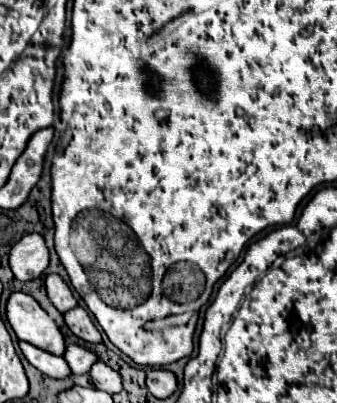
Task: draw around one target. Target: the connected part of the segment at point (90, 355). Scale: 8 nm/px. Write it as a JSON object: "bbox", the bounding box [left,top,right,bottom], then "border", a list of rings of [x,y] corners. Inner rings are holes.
{"bbox":[64,345,98,375],"border":[[[68,345],[66,353],[64,353],[64,359],[68,361],[74,375],[88,373],[92,369],[92,363],[98,361],[94,351],[90,351],[86,347],[80,347],[80,345]]]}

